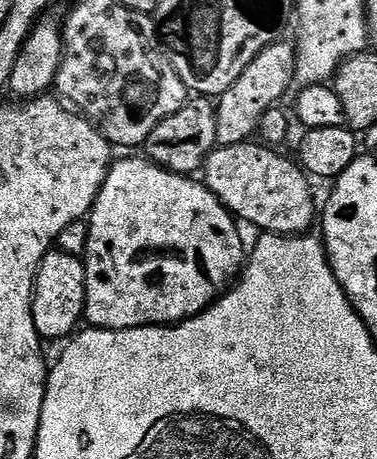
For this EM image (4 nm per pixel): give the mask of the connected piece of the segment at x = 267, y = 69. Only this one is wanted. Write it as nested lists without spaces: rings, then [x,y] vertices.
[[[276,42],[270,44],[261,54],[257,54],[257,58],[249,62],[245,74],[241,74],[241,78],[237,78],[237,82],[233,82],[233,86],[229,86],[229,90],[218,97],[215,110],[216,145],[228,148],[234,144],[248,143],[256,135],[260,114],[280,103],[278,100],[286,94],[287,87],[292,87],[294,79],[295,50],[290,43]]]

